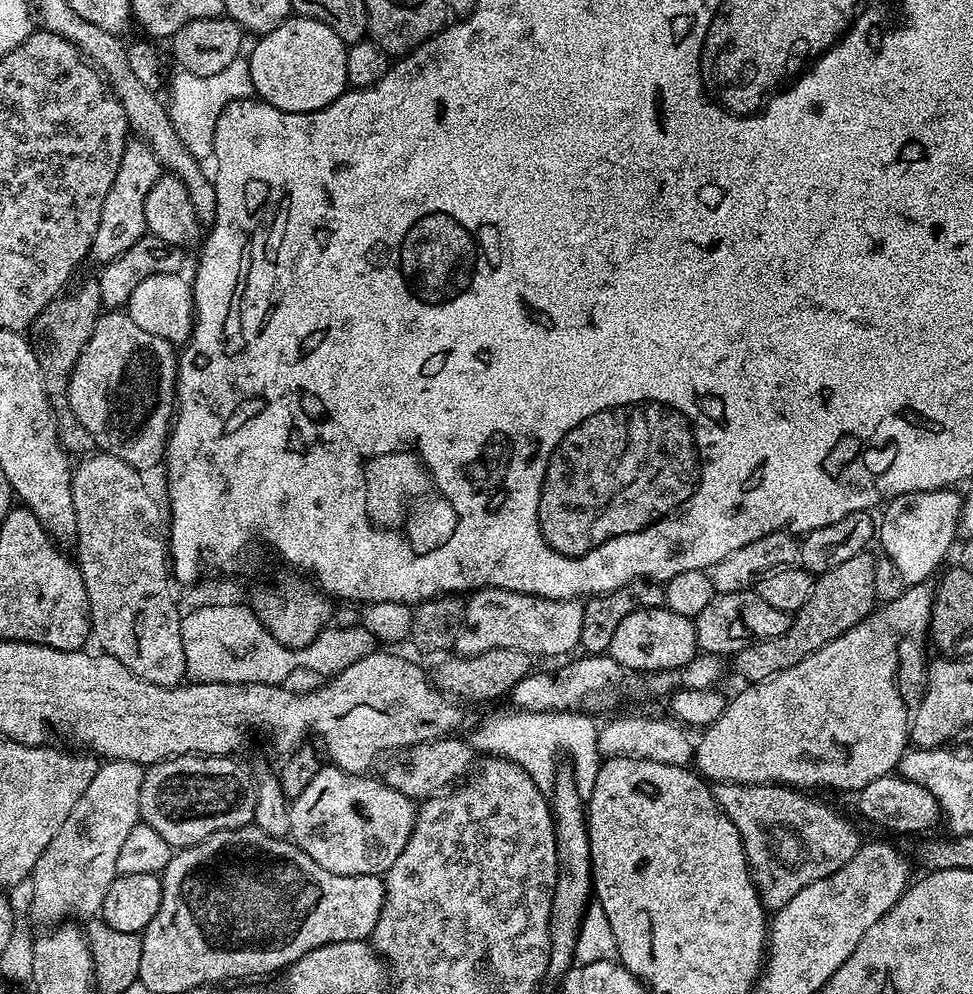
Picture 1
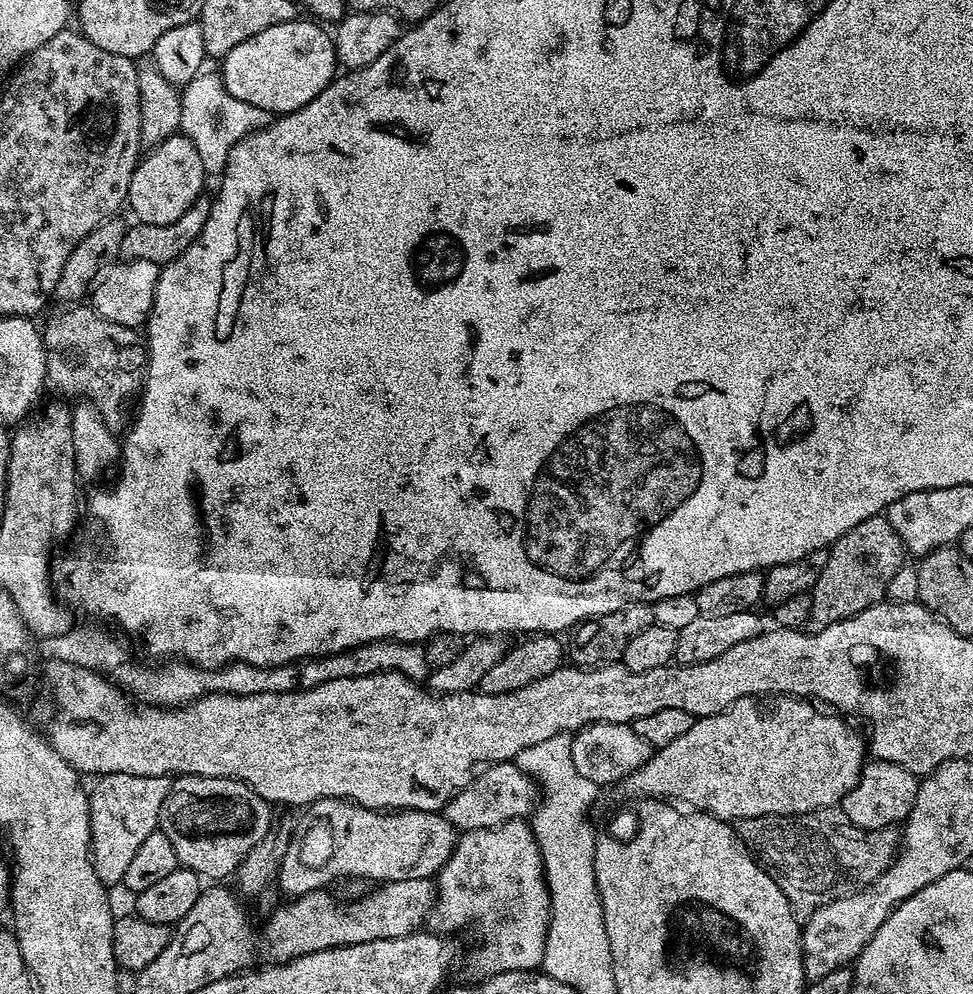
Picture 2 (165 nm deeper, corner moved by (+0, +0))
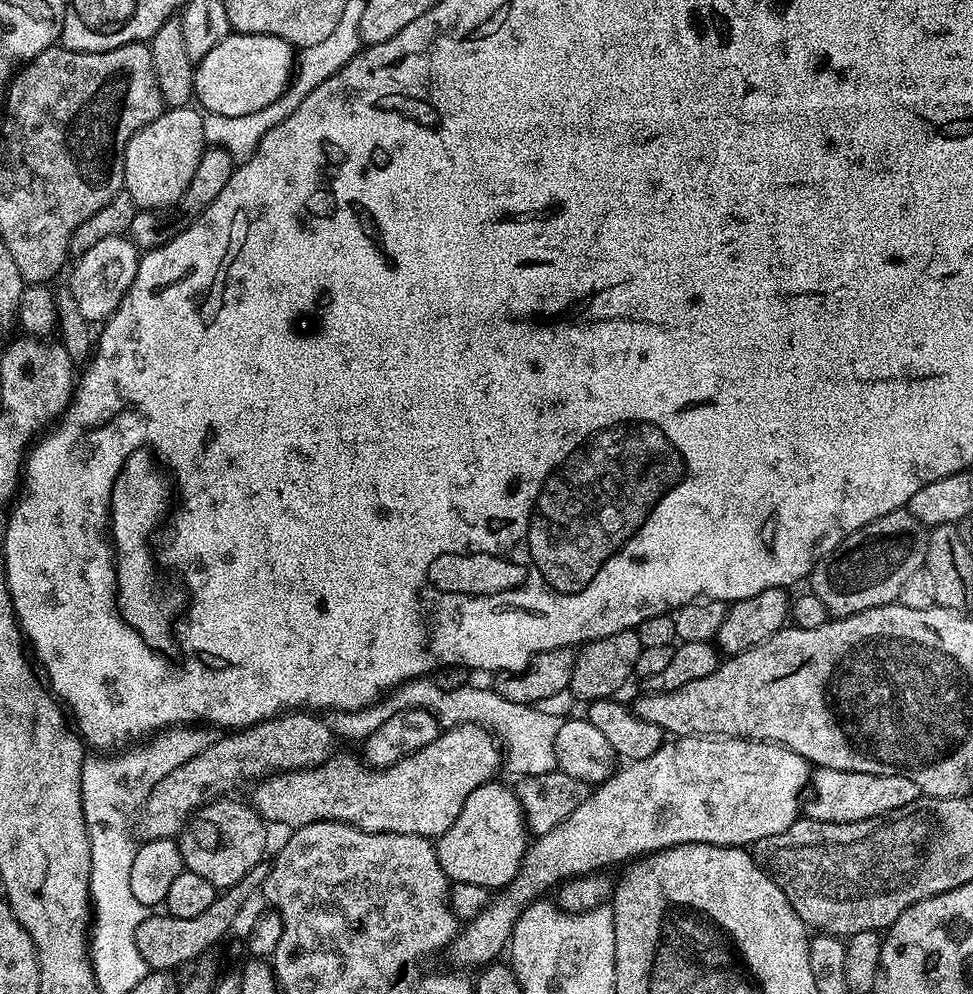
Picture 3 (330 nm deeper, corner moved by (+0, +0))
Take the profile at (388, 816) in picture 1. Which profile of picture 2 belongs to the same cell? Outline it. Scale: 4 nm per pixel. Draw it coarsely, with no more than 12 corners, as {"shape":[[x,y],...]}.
{"shape":[[349,800],[303,809],[278,877],[288,898],[339,876],[435,877],[440,812]]}

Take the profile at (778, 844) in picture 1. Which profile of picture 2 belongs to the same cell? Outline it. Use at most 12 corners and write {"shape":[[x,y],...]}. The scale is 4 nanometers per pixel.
{"shape":[[843,807],[739,821],[740,839],[807,918],[873,884],[895,827]]}

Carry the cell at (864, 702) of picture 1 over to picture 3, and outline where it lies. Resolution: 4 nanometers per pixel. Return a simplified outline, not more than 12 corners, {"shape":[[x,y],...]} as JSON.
{"shape":[[677,736],[536,836],[450,945],[499,961],[565,880],[679,844],[755,846],[801,819],[781,744]]}

